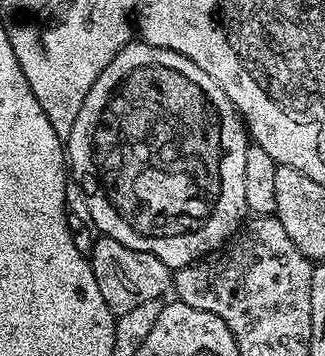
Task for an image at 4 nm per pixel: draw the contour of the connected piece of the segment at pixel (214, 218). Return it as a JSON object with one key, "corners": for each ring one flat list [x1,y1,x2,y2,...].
{"corners":[[131,42,124,45,120,54,116,54,116,58,108,62,108,66,104,66,100,78,92,82,92,90,88,90,88,98,84,98,80,114,76,114,76,123,72,126,69,136,65,137,64,147,73,183,79,184,88,198,88,210,92,210,94,228,101,235,116,238,116,242,132,250,144,250,148,254,156,254,160,262,164,262,172,270,177,270,221,248,243,223,248,212,244,198,244,154,247,143,248,133,244,121,232,106,228,94,224,94,218,83,208,78,208,74,204,74,204,70,200,70,196,62,184,58,184,54,176,54,167,48,152,46,145,42]]}

